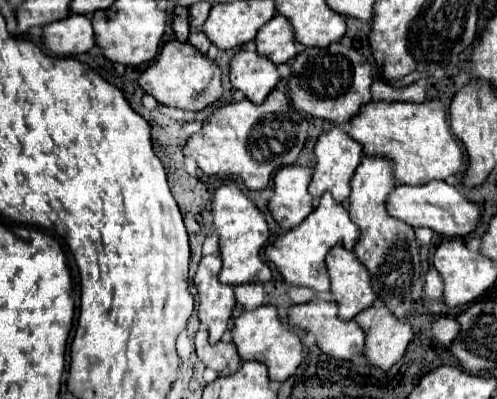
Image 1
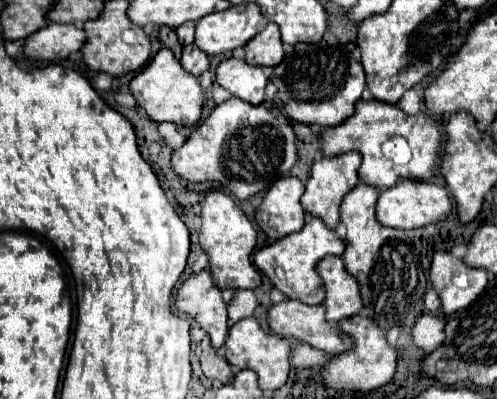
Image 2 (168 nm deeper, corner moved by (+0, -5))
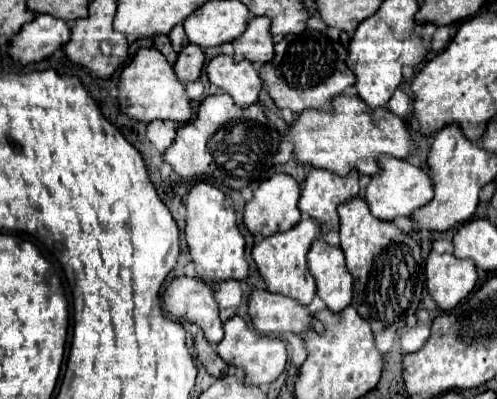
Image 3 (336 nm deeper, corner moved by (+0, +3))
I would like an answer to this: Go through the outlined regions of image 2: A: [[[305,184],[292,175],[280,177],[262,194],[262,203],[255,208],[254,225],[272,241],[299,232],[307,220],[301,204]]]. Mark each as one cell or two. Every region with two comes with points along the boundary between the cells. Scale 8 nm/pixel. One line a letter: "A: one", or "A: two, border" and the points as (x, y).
A: one

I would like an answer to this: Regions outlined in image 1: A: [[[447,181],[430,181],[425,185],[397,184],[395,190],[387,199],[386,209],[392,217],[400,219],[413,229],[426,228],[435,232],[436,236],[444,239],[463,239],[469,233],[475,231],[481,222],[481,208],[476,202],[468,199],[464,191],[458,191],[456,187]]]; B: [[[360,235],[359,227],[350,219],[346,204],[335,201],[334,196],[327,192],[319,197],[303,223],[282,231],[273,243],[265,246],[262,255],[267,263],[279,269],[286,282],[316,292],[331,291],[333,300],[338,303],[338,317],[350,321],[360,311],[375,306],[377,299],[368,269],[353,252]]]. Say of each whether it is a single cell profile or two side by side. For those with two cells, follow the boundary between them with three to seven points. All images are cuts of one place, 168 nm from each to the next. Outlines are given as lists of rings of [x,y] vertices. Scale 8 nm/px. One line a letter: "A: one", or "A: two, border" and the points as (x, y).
A: one
B: two, border (352, 250), (337, 243), (325, 255), (324, 260), (327, 266), (331, 290)

